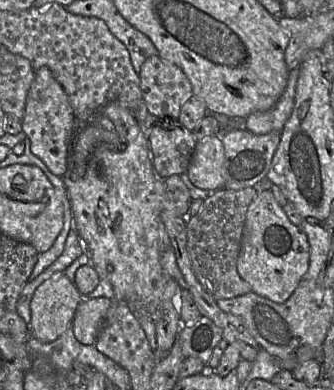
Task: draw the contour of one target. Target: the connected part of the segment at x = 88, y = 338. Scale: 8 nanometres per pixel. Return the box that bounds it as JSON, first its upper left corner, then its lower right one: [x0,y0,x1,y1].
[73,297,112,345]

